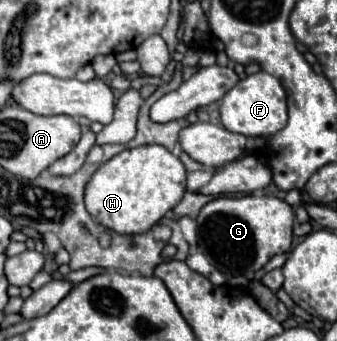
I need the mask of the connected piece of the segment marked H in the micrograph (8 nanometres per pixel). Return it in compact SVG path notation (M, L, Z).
M163 146L127 148L107 160L85 186L85 208L105 228L117 234L149 232L185 194L185 168Z

